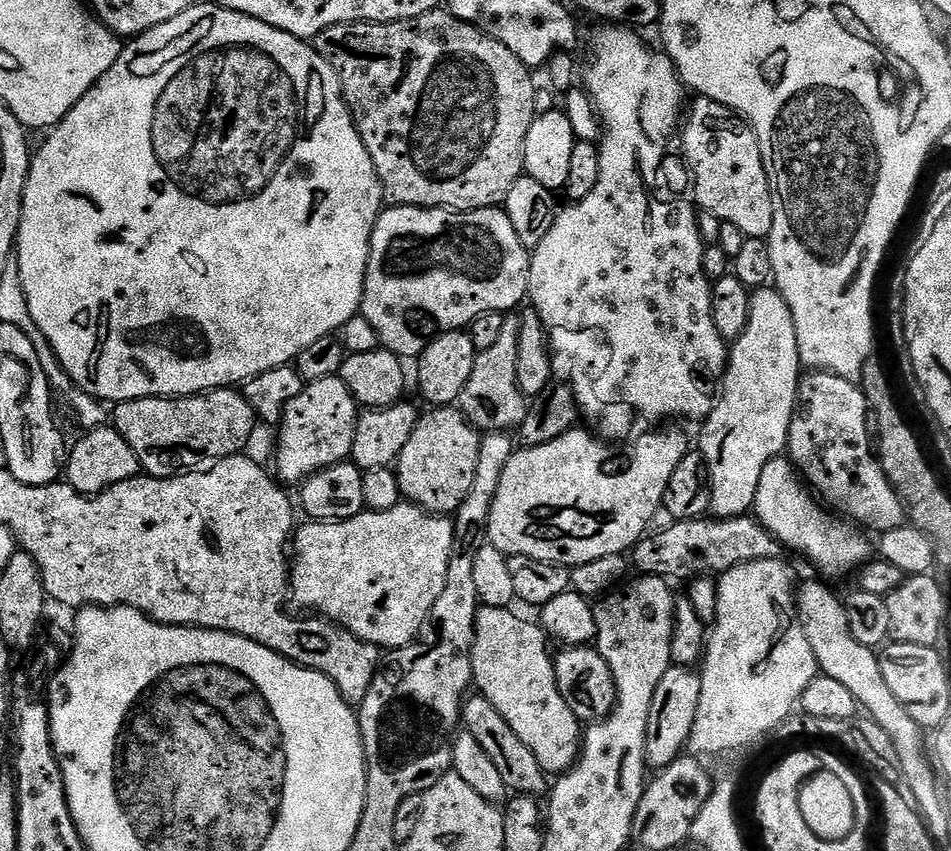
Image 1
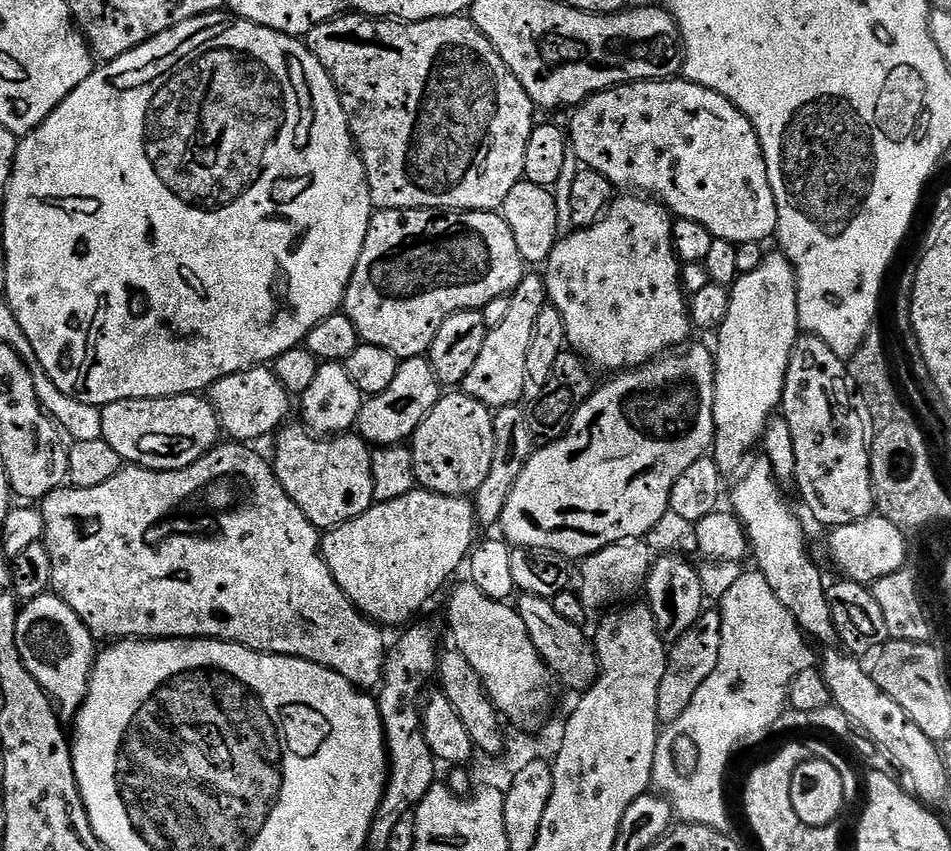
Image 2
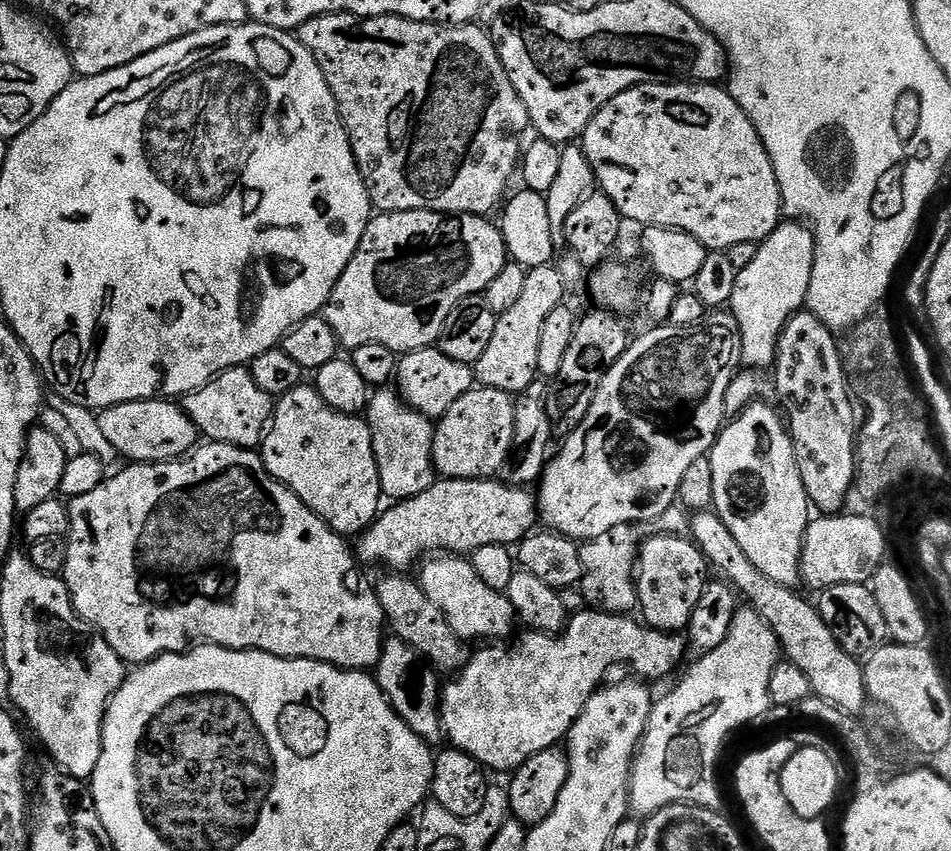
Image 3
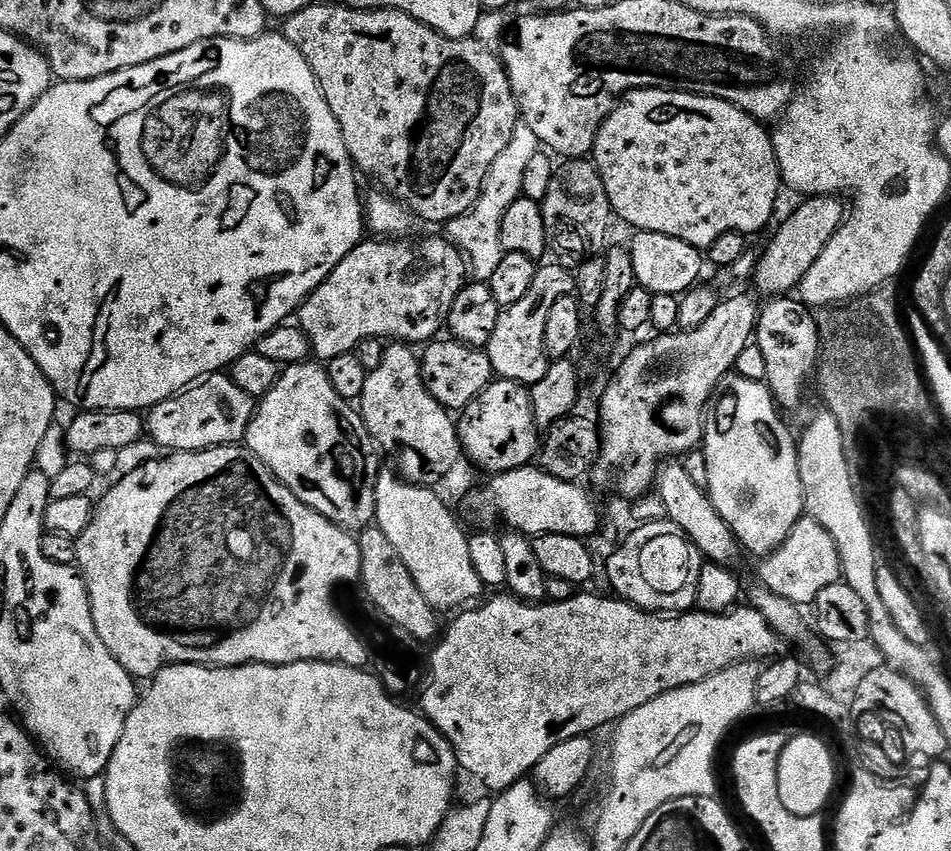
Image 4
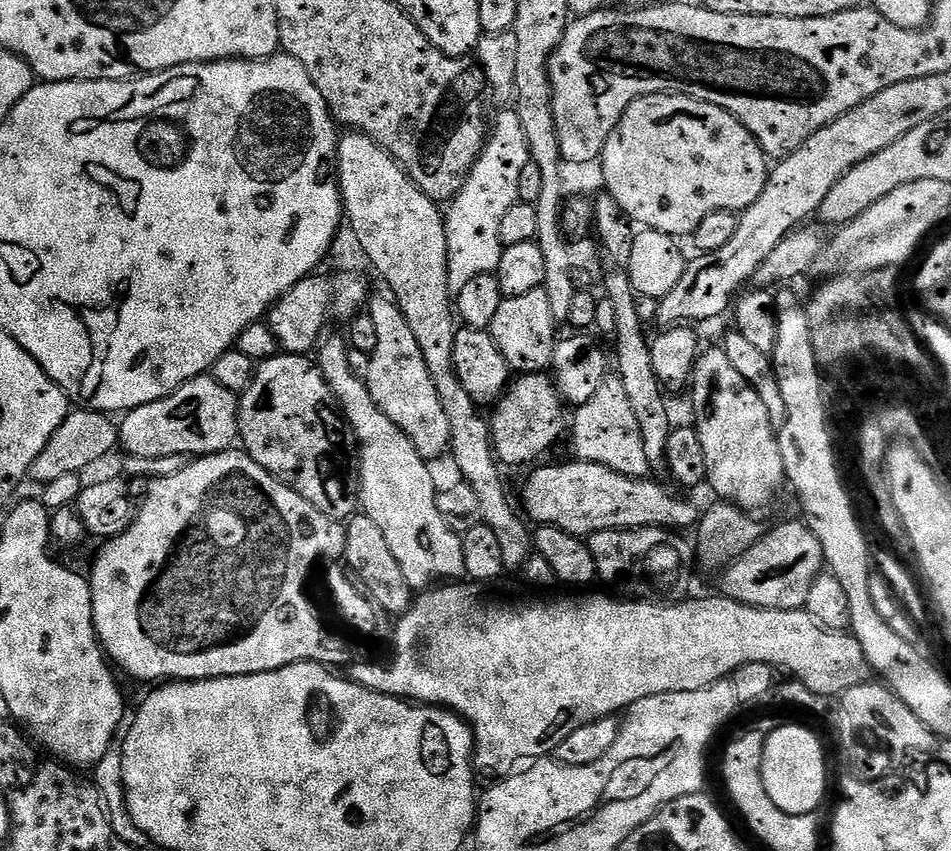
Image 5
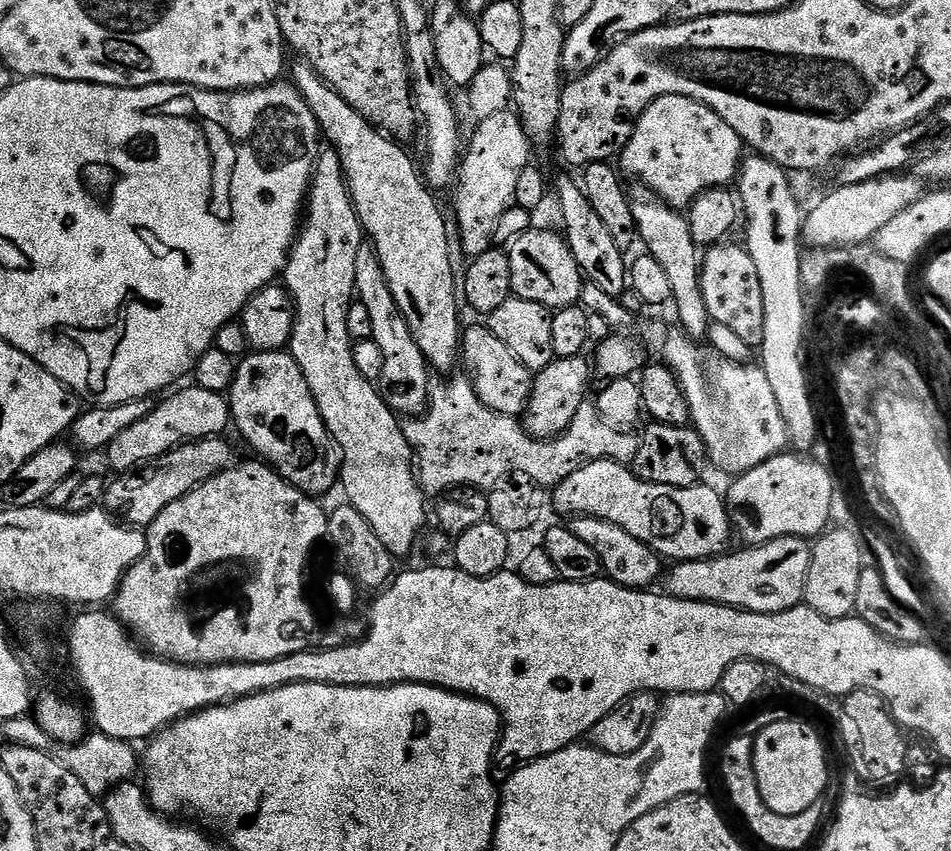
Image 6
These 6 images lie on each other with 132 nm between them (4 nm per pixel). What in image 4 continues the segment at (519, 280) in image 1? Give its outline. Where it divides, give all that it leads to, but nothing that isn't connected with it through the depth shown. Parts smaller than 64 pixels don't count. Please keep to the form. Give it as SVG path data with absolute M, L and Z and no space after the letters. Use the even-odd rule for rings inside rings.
M443 235L428 236L421 244L415 244L410 239L412 238L365 239L353 252L346 254L342 262L338 262L326 282L322 282L322 286L311 292L300 305L298 326L306 334L311 355L317 361L327 362L338 358L338 354L355 352L363 340L403 342L409 346L417 346L416 344L423 345L441 335L454 306L454 298L458 298L463 290L470 268L465 254Z

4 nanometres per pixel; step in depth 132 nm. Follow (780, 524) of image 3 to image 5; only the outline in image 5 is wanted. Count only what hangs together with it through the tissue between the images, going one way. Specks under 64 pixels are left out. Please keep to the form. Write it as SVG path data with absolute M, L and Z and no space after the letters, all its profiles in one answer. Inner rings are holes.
M723 347L707 348L699 353L690 379L692 412L696 415L694 427L698 438L702 438L702 450L706 454L707 483L712 484L721 501L734 503L745 510L764 508L786 484L778 433L771 428L773 413L764 405L765 397L738 374Z

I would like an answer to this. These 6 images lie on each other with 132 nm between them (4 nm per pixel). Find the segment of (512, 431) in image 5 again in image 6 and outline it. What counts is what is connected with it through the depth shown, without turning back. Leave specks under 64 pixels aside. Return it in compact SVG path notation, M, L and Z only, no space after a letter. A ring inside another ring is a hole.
M583 355L574 358L554 358L550 366L535 373L532 381L532 393L528 406L524 409L522 423L531 436L539 440L551 440L553 436L561 436L574 422L574 414L589 399L588 387L594 381L594 368L591 363L584 361Z

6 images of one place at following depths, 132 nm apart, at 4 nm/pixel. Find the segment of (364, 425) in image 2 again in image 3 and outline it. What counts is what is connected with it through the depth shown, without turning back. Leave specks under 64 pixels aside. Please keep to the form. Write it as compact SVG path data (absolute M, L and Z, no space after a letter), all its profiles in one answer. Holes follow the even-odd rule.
M433 346L403 353L396 365L394 384L400 397L413 410L435 422L450 410L450 406L454 406L454 402L458 402L458 398L462 398L462 394L473 388L474 368L470 364L454 362L454 358L446 358L439 347Z

